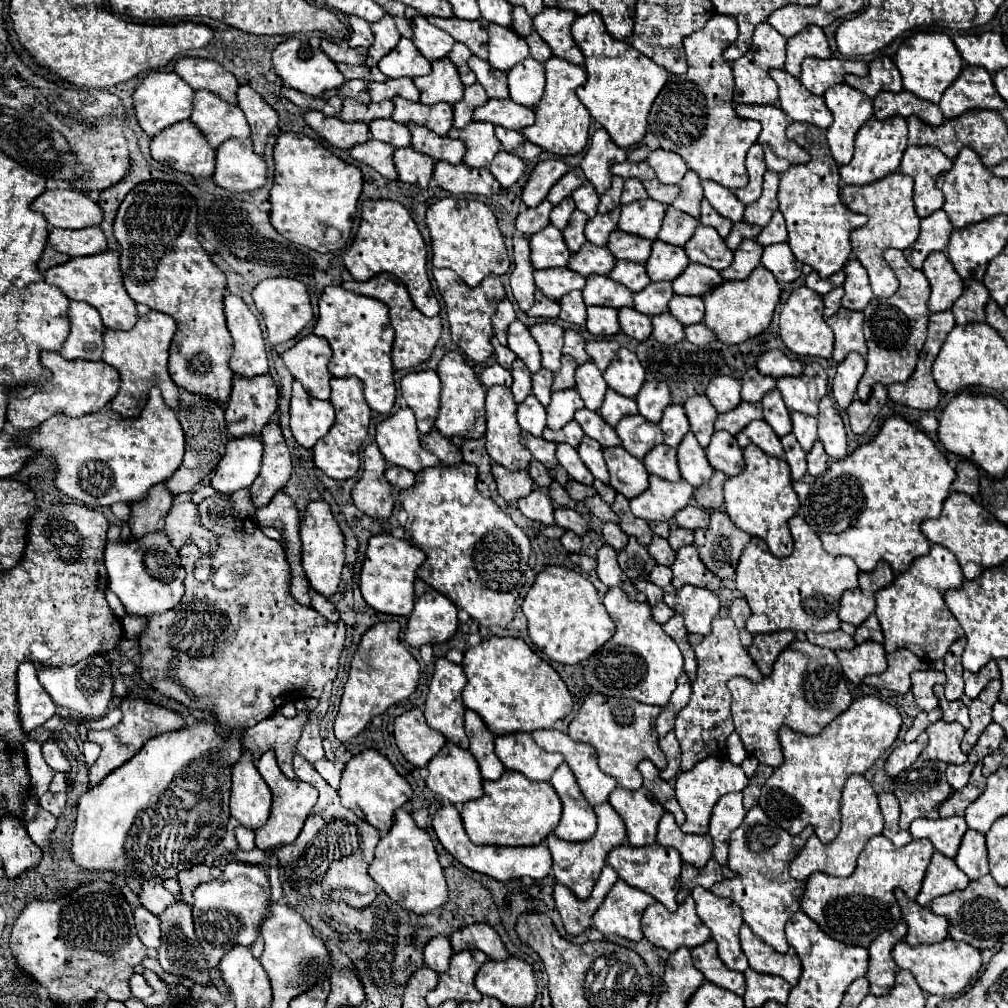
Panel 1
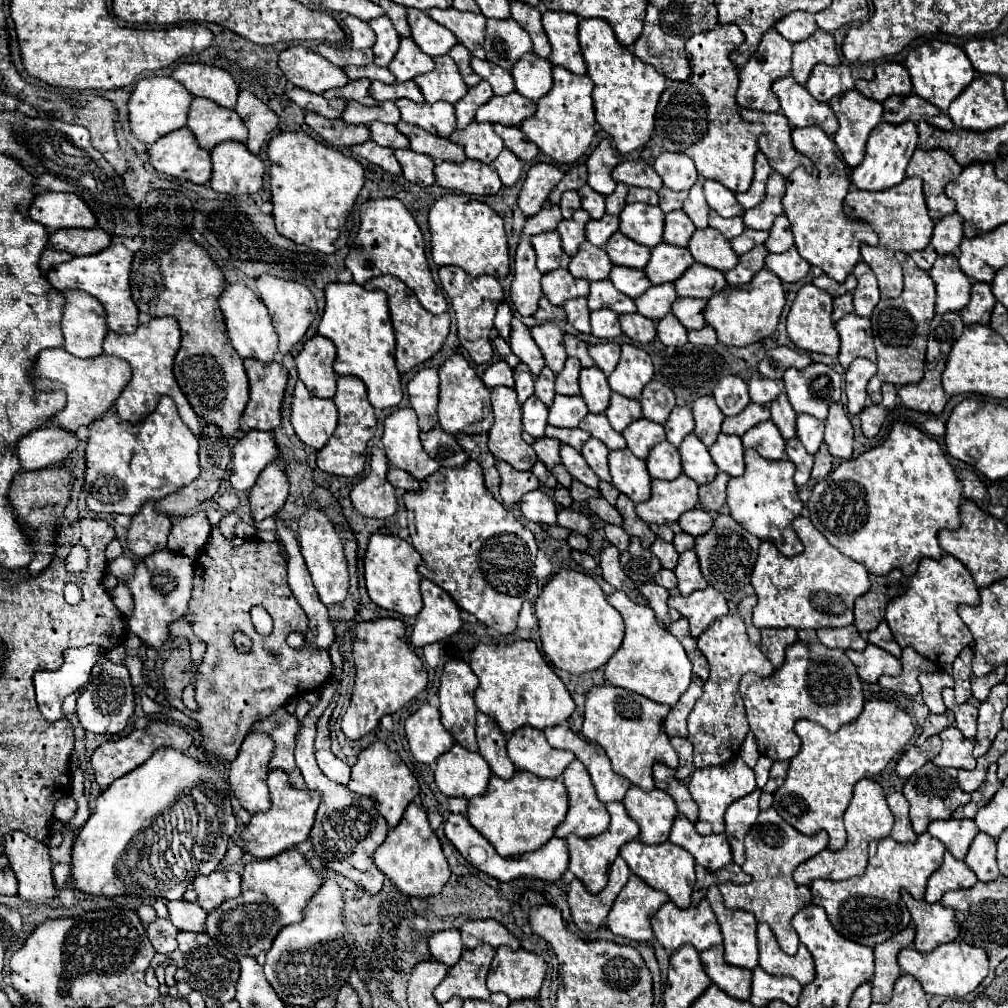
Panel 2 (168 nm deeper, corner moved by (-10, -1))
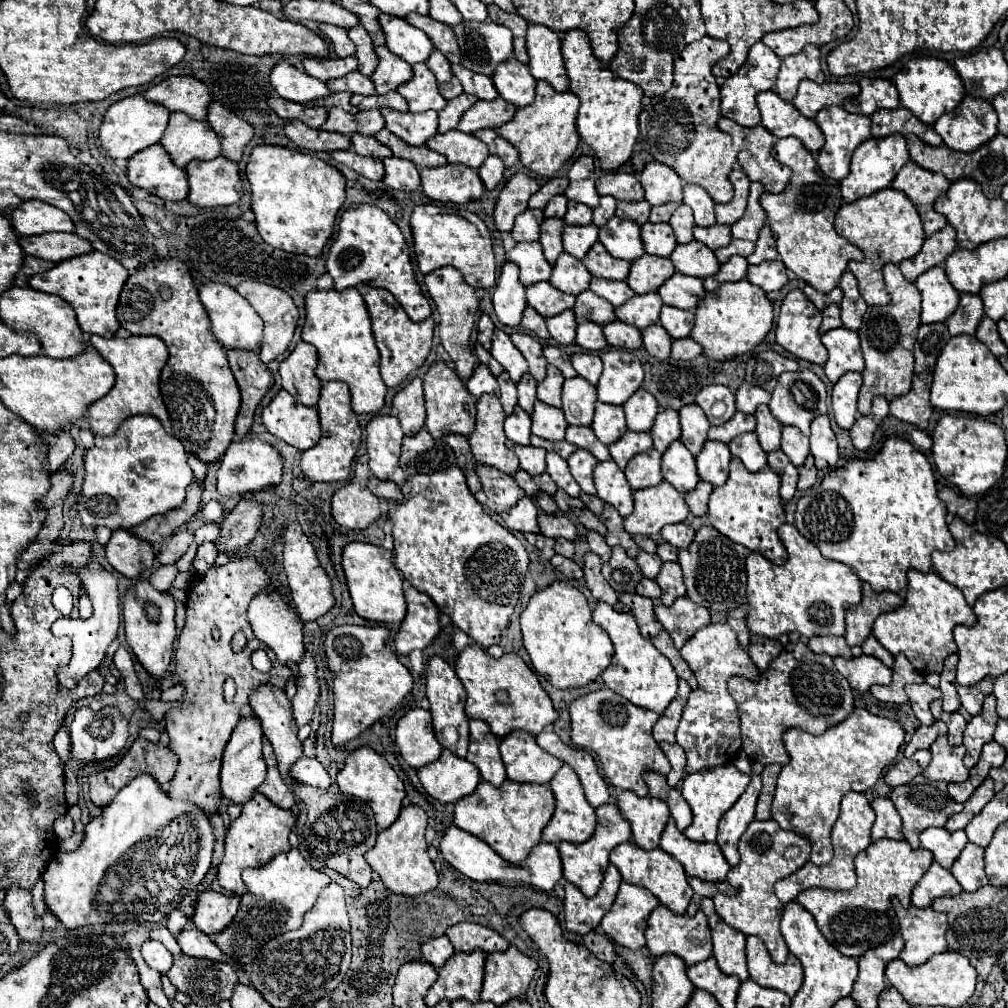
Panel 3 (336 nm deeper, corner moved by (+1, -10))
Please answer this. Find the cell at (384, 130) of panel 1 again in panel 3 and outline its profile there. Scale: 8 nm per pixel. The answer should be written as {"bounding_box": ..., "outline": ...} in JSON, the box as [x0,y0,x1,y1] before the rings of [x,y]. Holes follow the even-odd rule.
{"bounding_box":[351,134,393,160],"outline":[[[353,134],[351,136],[351,142],[353,142],[353,150],[357,154],[361,154],[361,156],[375,156],[375,158],[381,158],[383,160],[383,158],[387,158],[387,156],[393,154],[385,144],[377,142],[373,136]]]}

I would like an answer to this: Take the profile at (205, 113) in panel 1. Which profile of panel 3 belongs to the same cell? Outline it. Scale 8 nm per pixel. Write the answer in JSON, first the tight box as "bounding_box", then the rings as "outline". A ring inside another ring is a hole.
{"bounding_box":[161,112,221,168],"outline":[[[185,112],[171,114],[161,144],[171,160],[183,168],[191,160],[213,160],[221,154],[221,142],[209,122],[193,120]]]}

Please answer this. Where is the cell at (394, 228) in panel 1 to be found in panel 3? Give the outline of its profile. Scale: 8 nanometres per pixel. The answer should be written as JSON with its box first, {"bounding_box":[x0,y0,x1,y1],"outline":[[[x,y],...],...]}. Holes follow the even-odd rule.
{"bounding_box":[327,204,431,322],"outline":[[[361,204],[343,212],[339,234],[327,256],[327,272],[335,280],[335,290],[345,290],[361,282],[371,284],[389,290],[413,322],[421,322],[431,316],[431,306],[415,280],[407,242],[399,226],[377,206]]]}

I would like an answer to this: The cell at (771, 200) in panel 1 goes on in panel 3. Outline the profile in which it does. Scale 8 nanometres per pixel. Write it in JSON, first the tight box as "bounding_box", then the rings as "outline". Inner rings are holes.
{"bounding_box":[731,182,765,240],"outline":[[[751,182],[751,192],[749,192],[749,204],[747,210],[743,214],[741,220],[737,220],[731,226],[733,238],[741,238],[741,240],[757,240],[759,230],[765,226],[765,210],[759,204],[761,194],[765,192],[765,188],[761,186],[761,182]]]}

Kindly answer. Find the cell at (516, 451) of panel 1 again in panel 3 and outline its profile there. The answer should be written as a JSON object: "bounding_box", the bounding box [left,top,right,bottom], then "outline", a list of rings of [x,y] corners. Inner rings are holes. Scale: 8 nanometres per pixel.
{"bounding_box":[469,394,519,474],"outline":[[[485,394],[477,400],[477,428],[469,436],[471,452],[479,464],[493,466],[505,474],[519,470],[517,454],[505,446],[503,434],[505,412],[495,394]]]}

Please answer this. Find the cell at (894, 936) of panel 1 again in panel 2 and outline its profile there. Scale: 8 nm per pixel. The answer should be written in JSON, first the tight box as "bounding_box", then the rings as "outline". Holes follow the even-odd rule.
{"bounding_box":[870,927,914,1003],"outline":[[[906,927],[904,931],[892,935],[888,941],[874,947],[876,969],[870,979],[874,1003],[888,1003],[892,999],[894,981],[900,977],[900,967],[896,957],[904,947],[912,945],[912,941],[914,941],[914,929]]]}

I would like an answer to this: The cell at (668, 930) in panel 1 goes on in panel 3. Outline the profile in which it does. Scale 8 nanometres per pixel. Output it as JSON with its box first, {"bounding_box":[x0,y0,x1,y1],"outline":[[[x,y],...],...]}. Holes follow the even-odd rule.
{"bounding_box":[645,906,711,966],"outline":[[[657,906],[647,920],[645,938],[647,938],[647,948],[653,956],[675,954],[681,956],[687,966],[693,966],[695,962],[701,962],[711,956],[711,932],[707,926],[707,918],[701,910],[691,918],[687,914],[673,914],[667,906]]]}

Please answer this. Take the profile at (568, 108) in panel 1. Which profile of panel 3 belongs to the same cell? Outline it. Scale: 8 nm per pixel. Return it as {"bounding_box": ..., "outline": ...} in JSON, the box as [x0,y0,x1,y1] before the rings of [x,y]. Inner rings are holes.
{"bounding_box":[497,82,579,176],"outline":[[[537,82],[535,102],[523,108],[517,108],[513,122],[499,126],[497,132],[511,142],[519,150],[521,164],[541,176],[555,174],[577,150],[579,132],[577,132],[577,114],[579,114],[579,98],[571,92],[557,92],[549,82]]]}

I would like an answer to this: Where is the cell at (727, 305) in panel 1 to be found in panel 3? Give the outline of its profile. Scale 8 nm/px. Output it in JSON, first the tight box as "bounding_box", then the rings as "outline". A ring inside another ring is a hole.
{"bounding_box":[691,280,773,360],"outline":[[[739,280],[721,286],[721,290],[707,292],[695,308],[695,326],[691,336],[703,346],[703,354],[713,360],[729,360],[753,350],[763,342],[773,326],[773,306],[765,292],[749,280]]]}

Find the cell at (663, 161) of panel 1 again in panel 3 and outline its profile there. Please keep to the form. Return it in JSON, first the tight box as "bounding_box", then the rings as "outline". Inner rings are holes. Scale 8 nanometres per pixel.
{"bounding_box":[641,162,683,206],"outline":[[[649,162],[641,172],[645,200],[653,206],[683,200],[683,180],[679,174],[661,162]]]}

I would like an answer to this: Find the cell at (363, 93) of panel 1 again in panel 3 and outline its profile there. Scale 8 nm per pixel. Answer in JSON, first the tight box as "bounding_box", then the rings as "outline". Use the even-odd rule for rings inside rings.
{"bounding_box":[309,92,357,112],"outline":[[[333,92],[333,94],[329,94],[325,100],[321,98],[321,100],[309,102],[309,104],[313,104],[313,106],[325,106],[327,110],[333,108],[333,106],[339,106],[339,108],[343,108],[345,112],[353,112],[353,110],[357,110],[357,108],[351,106],[351,102],[349,102],[351,96],[353,96],[353,94],[349,94],[349,92]]]}

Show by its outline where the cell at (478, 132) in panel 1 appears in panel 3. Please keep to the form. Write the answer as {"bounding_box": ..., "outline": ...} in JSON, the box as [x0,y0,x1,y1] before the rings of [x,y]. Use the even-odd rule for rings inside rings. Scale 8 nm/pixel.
{"bounding_box":[427,130,489,170],"outline":[[[451,130],[445,134],[435,134],[427,146],[443,156],[447,156],[447,160],[451,164],[461,162],[473,170],[479,170],[481,164],[485,162],[485,158],[489,156],[489,150],[485,146],[485,142],[481,142],[479,138],[473,138],[473,134],[465,134],[459,130]]]}

